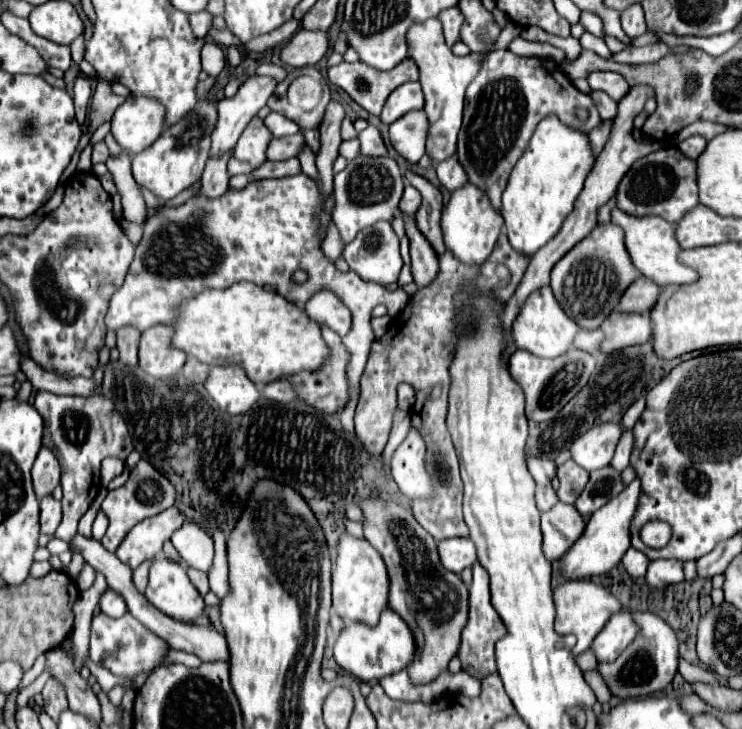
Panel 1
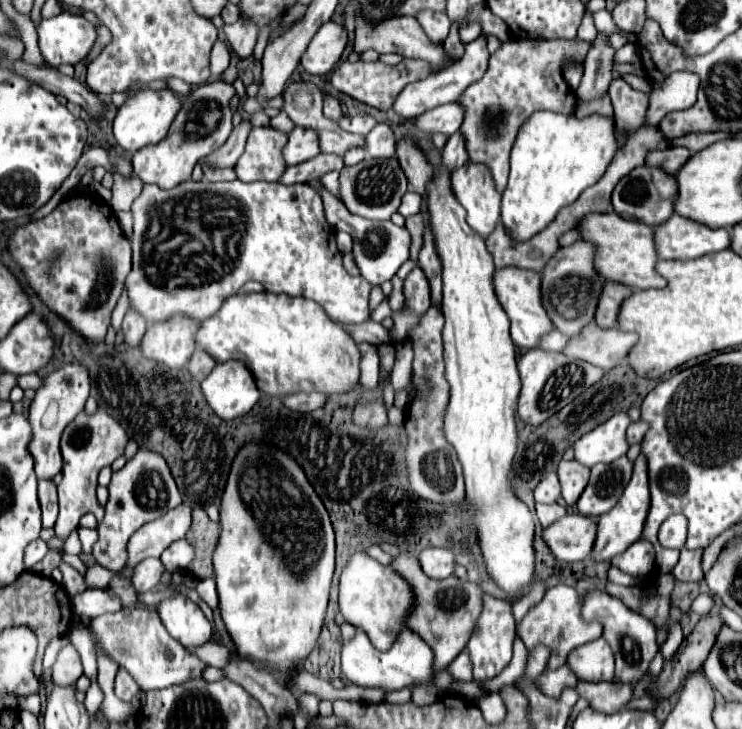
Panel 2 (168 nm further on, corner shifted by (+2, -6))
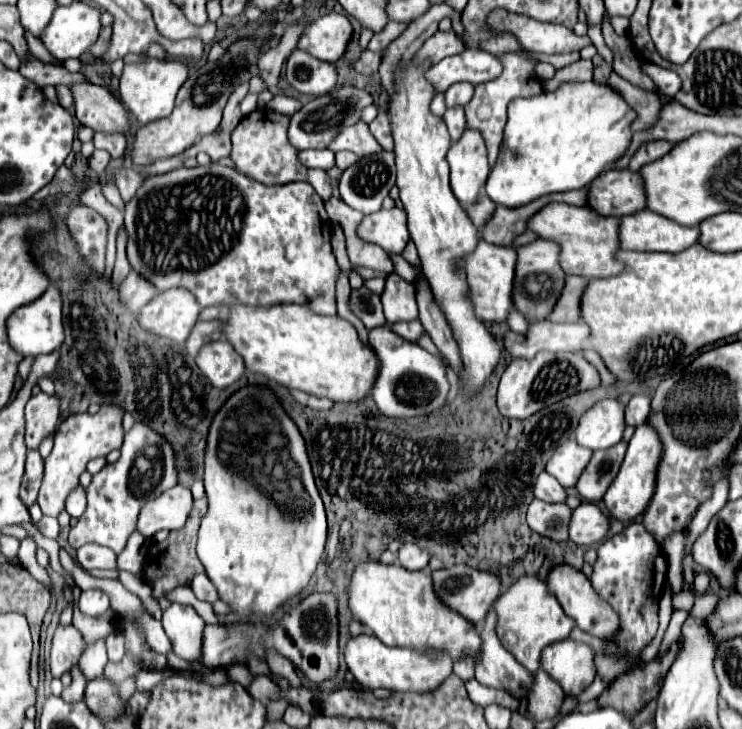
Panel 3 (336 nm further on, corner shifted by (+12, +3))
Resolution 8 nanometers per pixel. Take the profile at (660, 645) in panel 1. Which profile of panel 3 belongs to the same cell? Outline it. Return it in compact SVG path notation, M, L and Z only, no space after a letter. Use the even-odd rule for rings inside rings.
M558 564L548 574L548 590L556 594L556 600L564 608L564 612L576 622L576 626L592 636L612 636L618 630L618 614L604 602L592 588L590 580L570 564Z

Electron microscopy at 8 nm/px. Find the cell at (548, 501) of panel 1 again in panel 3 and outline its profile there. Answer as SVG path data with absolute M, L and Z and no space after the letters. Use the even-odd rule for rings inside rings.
M538 498L528 506L528 526L556 542L568 540L568 518L572 516L572 508L568 504L548 504Z

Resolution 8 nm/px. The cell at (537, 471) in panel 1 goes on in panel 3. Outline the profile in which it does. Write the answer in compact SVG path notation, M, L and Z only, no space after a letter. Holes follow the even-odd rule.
M542 472L534 484L534 496L544 502L566 502L566 490L554 476Z

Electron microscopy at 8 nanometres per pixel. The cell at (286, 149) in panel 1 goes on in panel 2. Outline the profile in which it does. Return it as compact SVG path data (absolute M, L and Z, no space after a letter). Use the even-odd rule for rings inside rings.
M294 127L294 131L288 137L286 147L282 149L286 165L298 165L302 161L308 161L320 153L318 147L318 135L310 129Z

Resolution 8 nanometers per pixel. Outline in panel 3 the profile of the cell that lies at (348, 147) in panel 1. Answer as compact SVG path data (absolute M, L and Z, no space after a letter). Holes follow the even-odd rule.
M302 150L300 162L308 168L330 170L334 166L334 152L332 150Z

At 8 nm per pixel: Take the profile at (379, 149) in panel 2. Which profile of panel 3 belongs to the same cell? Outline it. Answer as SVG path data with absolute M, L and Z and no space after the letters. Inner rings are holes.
M386 112L378 114L378 118L370 124L370 132L384 150L392 150L394 144L392 144L392 134L390 134L390 118Z

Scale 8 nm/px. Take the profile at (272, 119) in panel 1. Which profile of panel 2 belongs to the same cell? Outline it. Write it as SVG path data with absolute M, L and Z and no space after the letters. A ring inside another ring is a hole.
M280 111L274 119L270 119L270 127L274 127L276 131L282 131L284 135L290 135L290 131L294 129L294 123L288 119L284 111Z

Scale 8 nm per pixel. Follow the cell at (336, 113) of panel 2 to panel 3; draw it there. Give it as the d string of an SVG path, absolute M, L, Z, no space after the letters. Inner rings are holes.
M294 50L286 62L286 80L300 94L322 96L328 94L336 84L336 64L312 58L304 50Z

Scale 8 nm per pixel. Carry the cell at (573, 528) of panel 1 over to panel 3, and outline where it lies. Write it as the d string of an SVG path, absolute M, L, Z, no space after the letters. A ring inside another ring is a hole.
M592 502L580 504L572 512L570 520L570 540L580 546L592 546L606 538L610 530L610 518Z

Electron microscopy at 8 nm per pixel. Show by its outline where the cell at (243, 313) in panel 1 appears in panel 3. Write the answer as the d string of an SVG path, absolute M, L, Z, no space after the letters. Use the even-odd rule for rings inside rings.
M236 304L230 306L224 322L224 338L244 358L246 368L290 390L302 390L318 398L330 398L332 402L360 402L360 398L370 394L372 382L376 382L376 354L372 354L372 348L358 338L356 328L340 316L314 314L298 304L276 304L268 308Z

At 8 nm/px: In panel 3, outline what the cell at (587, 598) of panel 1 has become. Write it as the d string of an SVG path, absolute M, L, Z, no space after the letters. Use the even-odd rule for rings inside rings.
M524 576L518 582L514 582L494 602L494 610L498 616L496 634L502 646L530 672L536 672L540 668L540 652L552 642L566 640L570 630L576 626L574 620L564 614L558 600L552 594L548 594L546 584L534 576Z

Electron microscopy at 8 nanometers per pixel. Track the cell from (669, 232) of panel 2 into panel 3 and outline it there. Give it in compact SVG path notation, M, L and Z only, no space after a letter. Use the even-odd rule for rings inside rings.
M652 210L620 218L620 248L638 252L682 252L698 242L698 228L680 226Z

